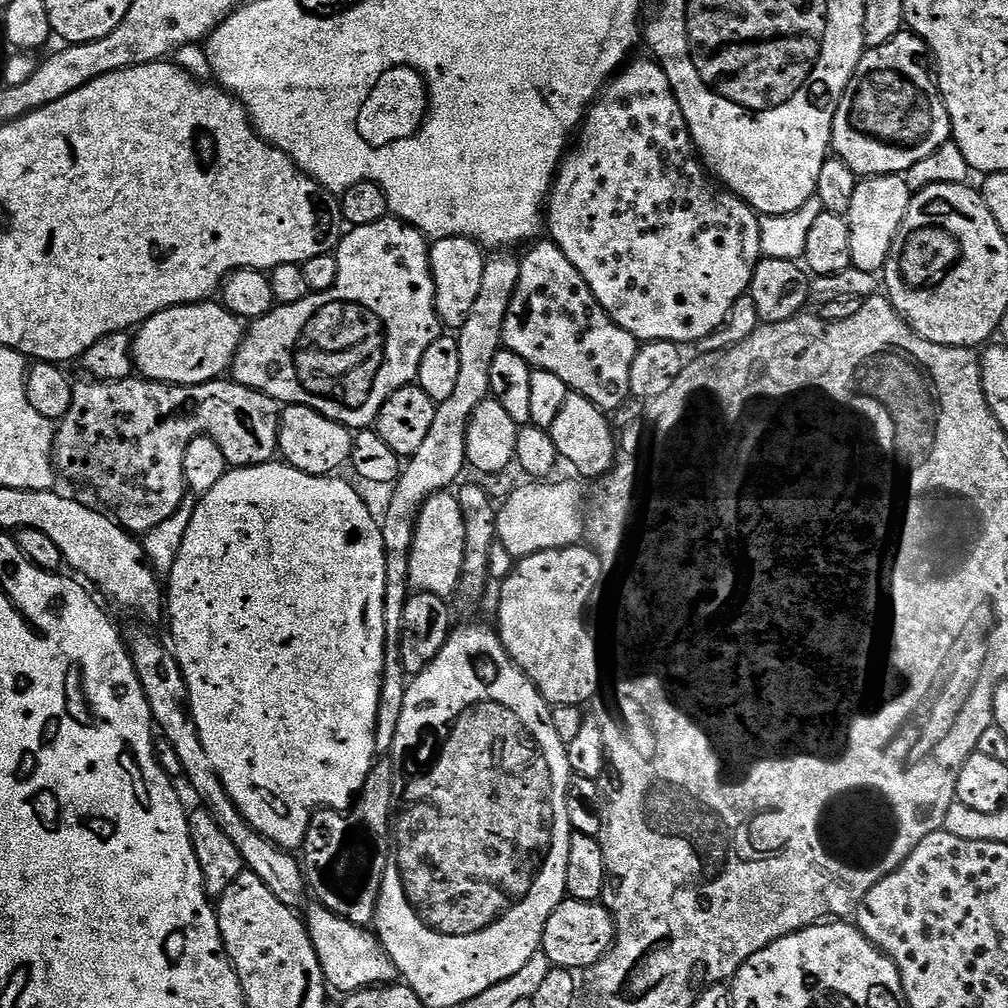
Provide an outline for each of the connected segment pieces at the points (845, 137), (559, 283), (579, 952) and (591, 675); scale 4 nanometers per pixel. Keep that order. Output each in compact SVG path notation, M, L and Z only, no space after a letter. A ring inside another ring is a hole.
M902 30L894 39L886 42L886 46L867 49L858 62L856 73L852 75L834 114L831 147L835 159L846 162L857 178L901 175L908 172L910 166L922 162L922 158L930 158L938 146L949 143L952 123L933 73L928 73L920 65L923 56L926 56L924 41L911 31Z
M536 242L520 260L520 277L514 290L514 298L508 307L502 333L502 344L507 351L518 354L533 369L550 370L566 382L569 393L585 396L605 414L614 414L632 396L630 390L630 366L634 366L638 341L622 326L618 326L596 301L588 283L574 270L570 258L562 254L557 244Z
M566 898L556 907L554 914L550 914L546 922L542 951L549 965L569 970L588 970L608 953L615 938L616 924L612 921L611 912L603 903Z
M579 543L571 544L568 548L542 550L538 554L519 557L512 573L499 585L500 601L496 604L496 620L500 623L500 645L507 650L508 657L528 675L530 682L534 682L549 705L584 706L587 700L595 698L600 688L601 649L598 640L588 633L584 611L588 608L588 599L591 596L593 599L603 579L604 561L600 553L591 546Z

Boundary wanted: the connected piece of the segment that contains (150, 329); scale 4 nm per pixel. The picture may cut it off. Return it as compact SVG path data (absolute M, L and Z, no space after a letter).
M220 302L187 304L162 310L141 324L132 341L132 363L143 379L159 384L181 384L182 387L198 386L219 380L231 369L236 351L244 341L246 328L239 316L234 315Z

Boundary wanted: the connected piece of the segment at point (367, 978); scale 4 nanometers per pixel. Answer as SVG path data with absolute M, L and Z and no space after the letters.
M319 902L309 903L307 912L308 933L318 954L318 962L322 966L324 983L329 989L336 991L337 988L338 991L344 992L343 994L351 994L360 992L363 988L392 986L397 983L398 973L394 962L380 945L375 931L334 914Z

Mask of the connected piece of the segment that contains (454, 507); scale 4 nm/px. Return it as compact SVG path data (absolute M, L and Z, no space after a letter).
M448 490L431 496L416 520L416 533L410 550L409 585L418 592L451 597L451 592L455 593L460 587L465 550L466 526L462 522L459 499Z

